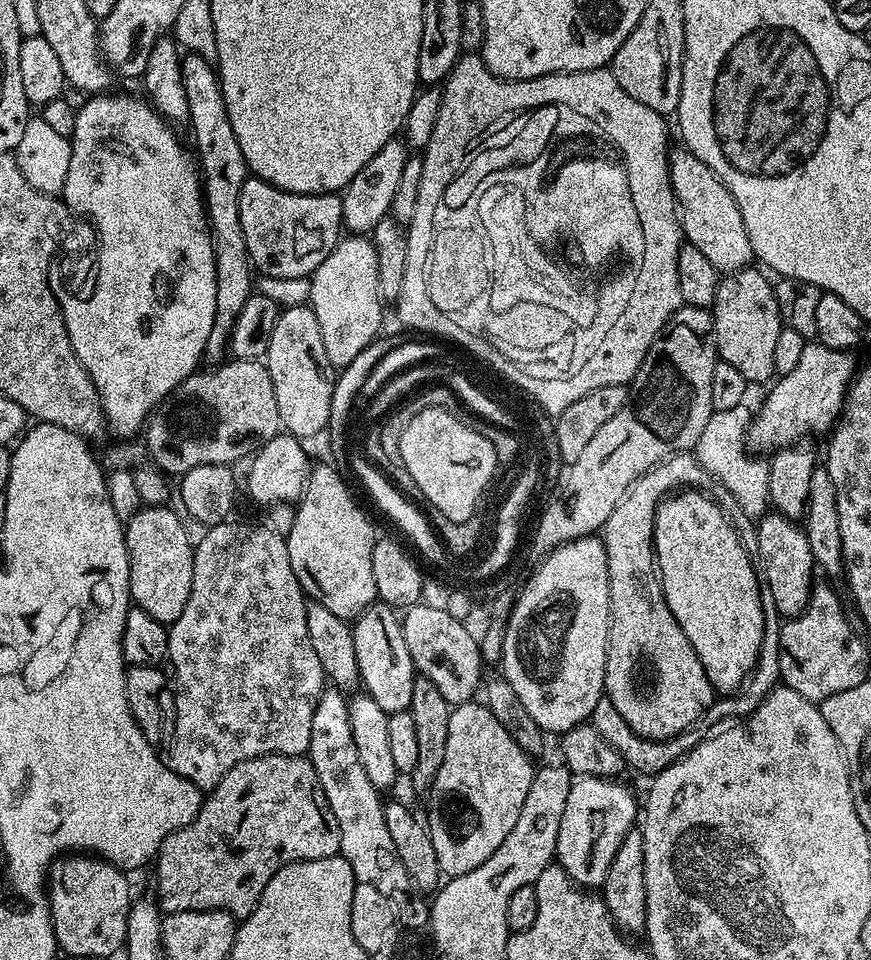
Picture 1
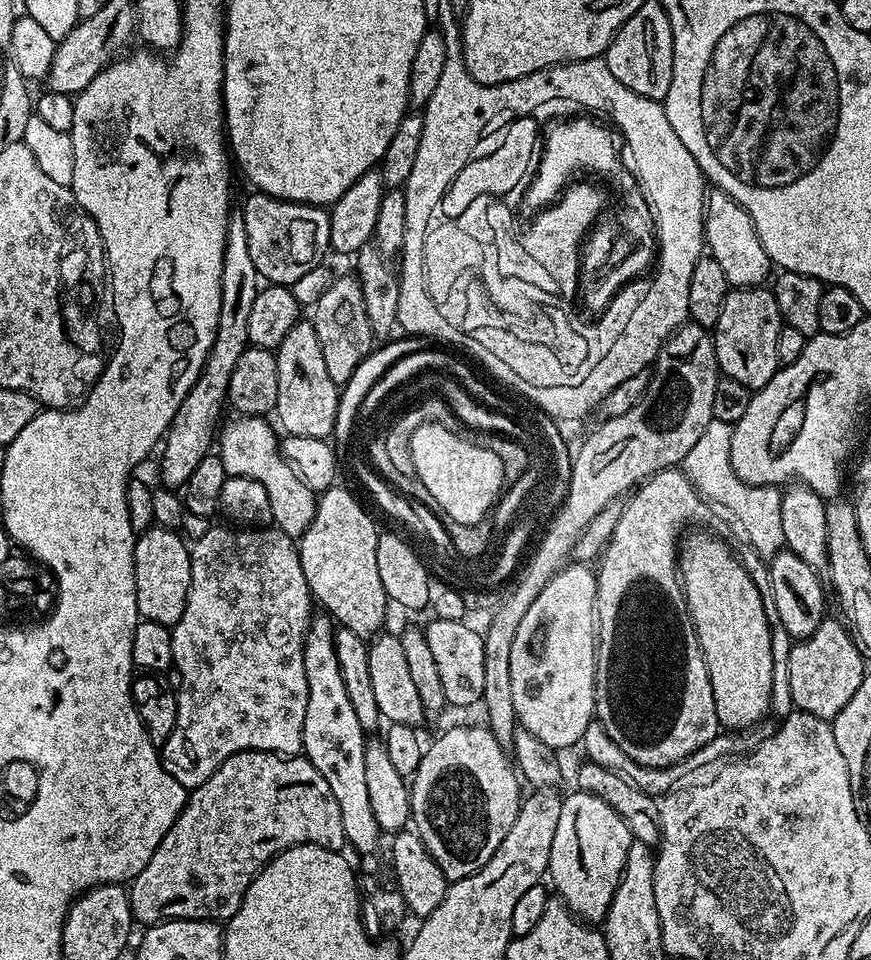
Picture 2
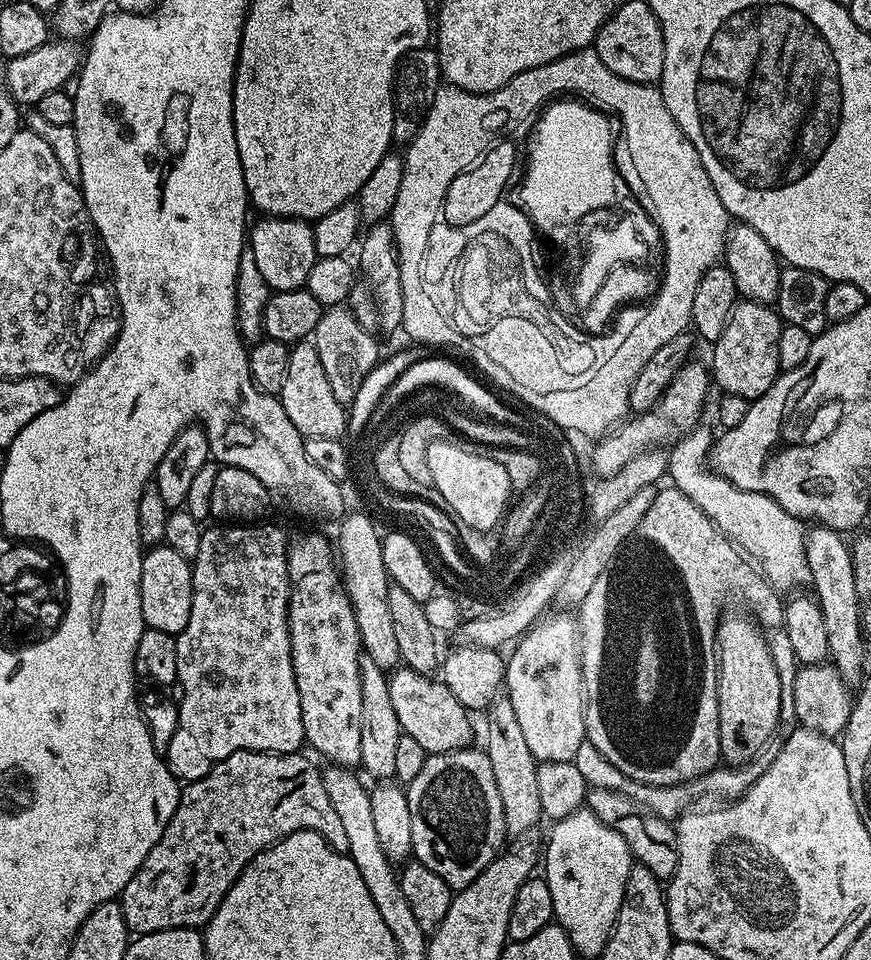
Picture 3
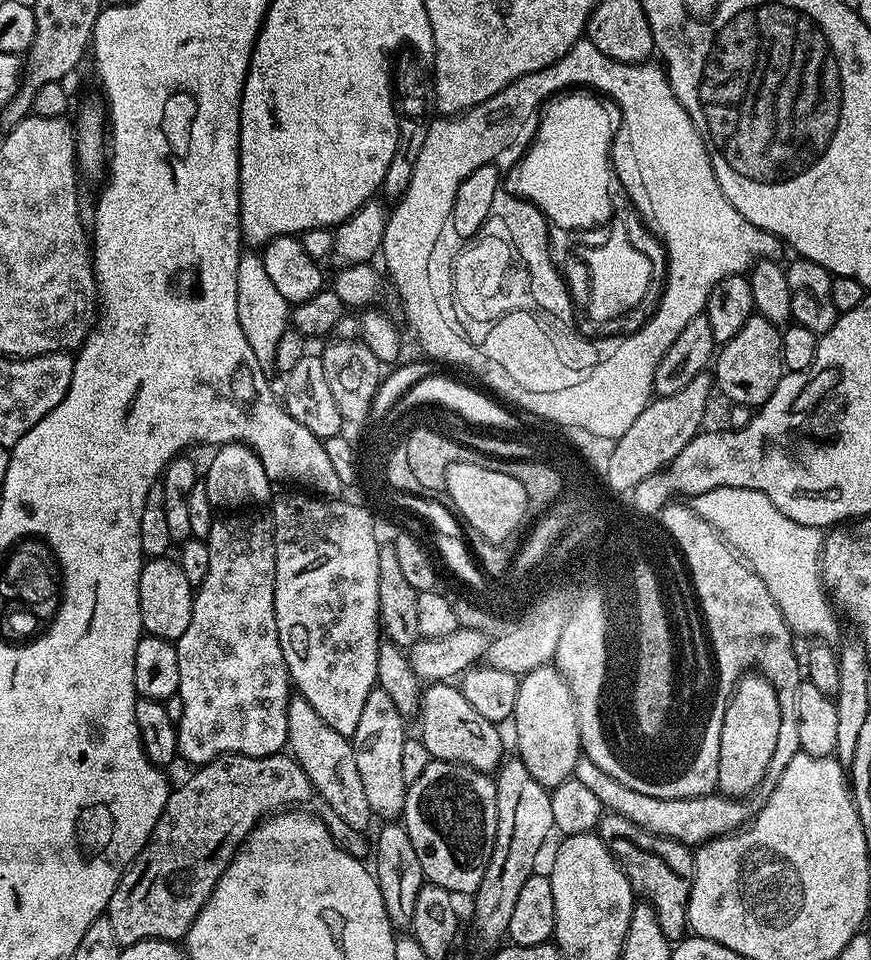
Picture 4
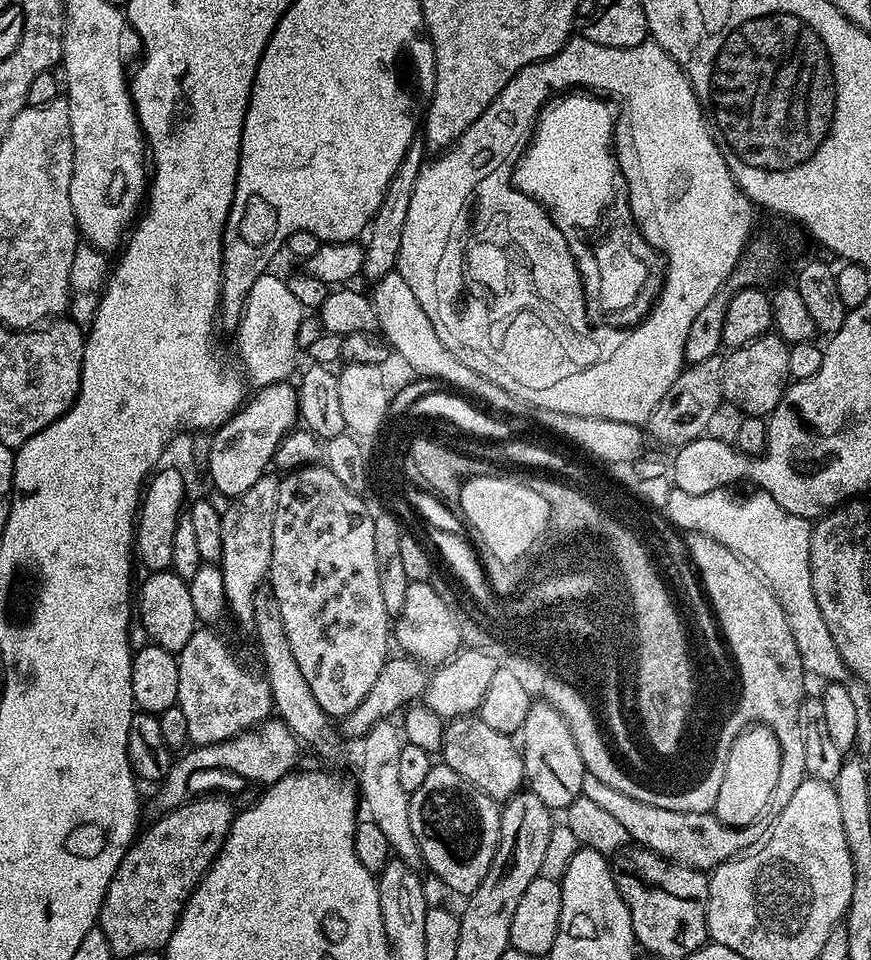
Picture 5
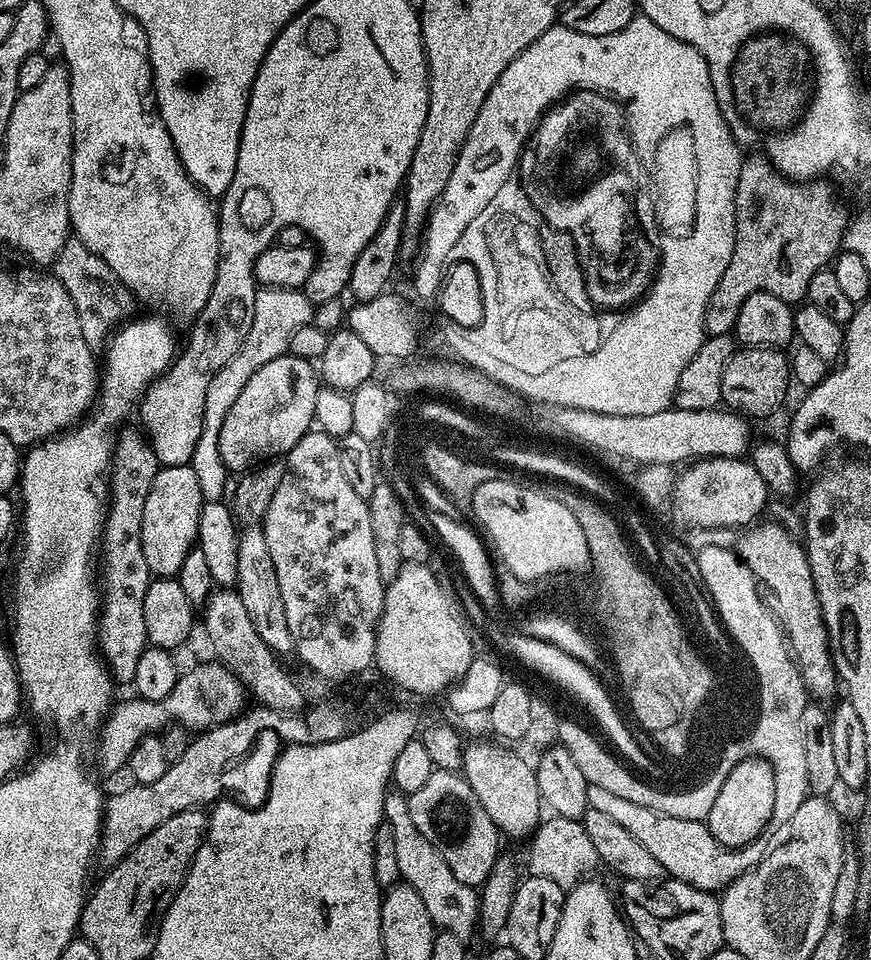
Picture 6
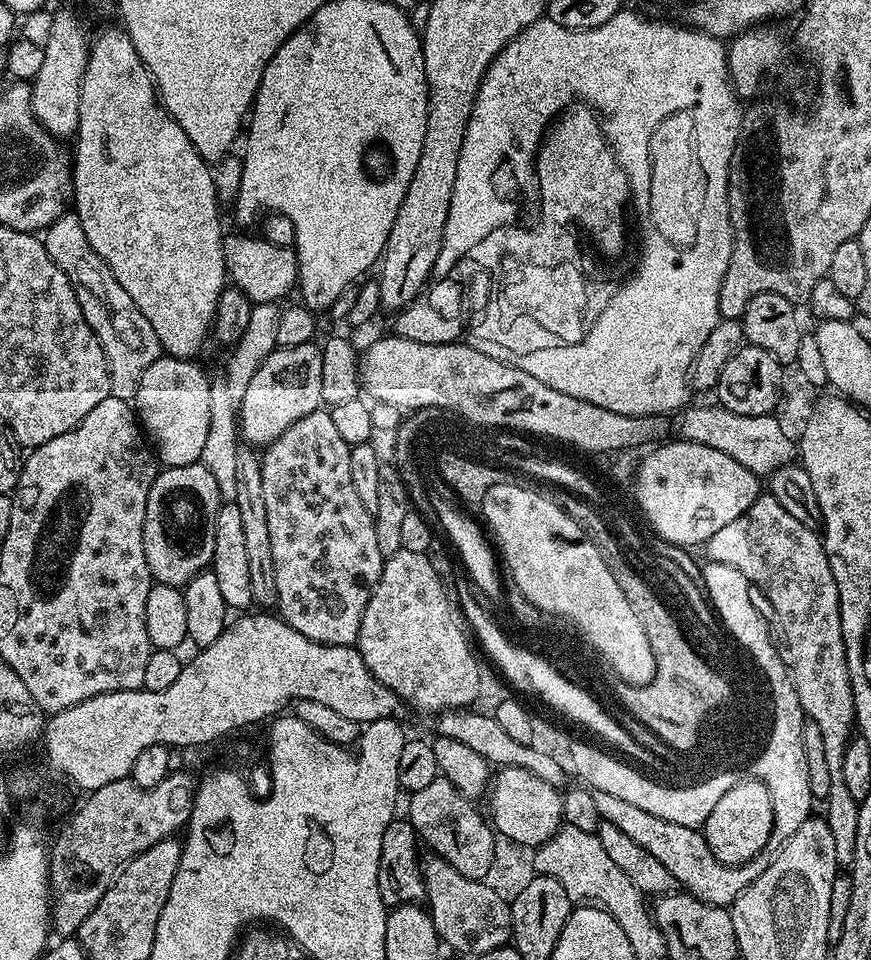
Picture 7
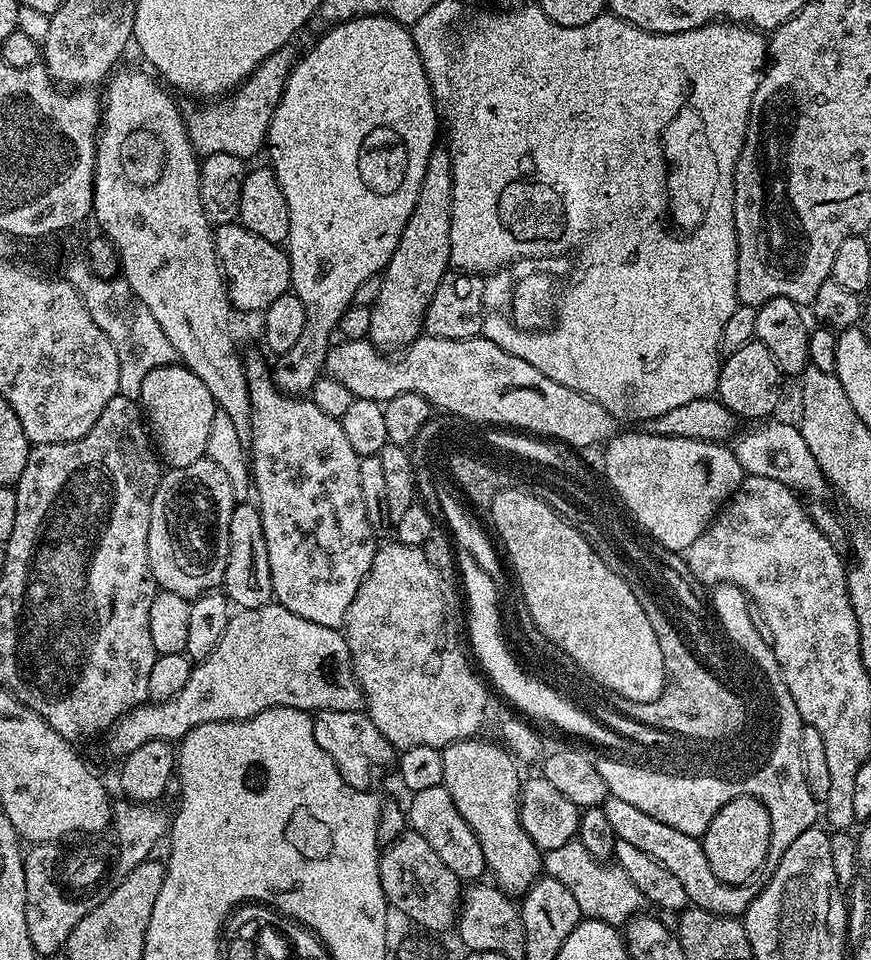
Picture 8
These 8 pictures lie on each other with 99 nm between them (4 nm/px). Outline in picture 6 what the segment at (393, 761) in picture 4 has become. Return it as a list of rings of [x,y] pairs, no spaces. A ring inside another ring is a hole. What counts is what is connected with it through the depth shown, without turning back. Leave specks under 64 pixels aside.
[[[395,790],[388,792],[384,798],[384,818],[390,826],[390,832],[394,834],[394,852],[398,858],[400,880],[409,884],[422,897],[426,914],[430,914],[433,925],[439,931],[458,934],[460,940],[467,941],[468,935],[477,931],[480,922],[480,897],[477,889],[466,886],[466,882],[458,882],[450,866],[446,866],[446,858],[442,858],[442,854],[430,846],[422,830],[414,826],[410,818],[408,797],[404,793]]]

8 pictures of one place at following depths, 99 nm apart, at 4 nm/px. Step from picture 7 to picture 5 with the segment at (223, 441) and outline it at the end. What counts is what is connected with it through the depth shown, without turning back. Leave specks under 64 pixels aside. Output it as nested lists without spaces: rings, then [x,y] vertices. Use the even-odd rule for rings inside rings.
[[[267,272],[254,282],[244,303],[243,318],[234,334],[240,352],[239,363],[251,385],[254,383],[257,389],[262,389],[290,378],[294,358],[298,355],[298,326],[303,317],[304,305],[290,293],[287,281],[282,276],[280,278],[274,272]]]

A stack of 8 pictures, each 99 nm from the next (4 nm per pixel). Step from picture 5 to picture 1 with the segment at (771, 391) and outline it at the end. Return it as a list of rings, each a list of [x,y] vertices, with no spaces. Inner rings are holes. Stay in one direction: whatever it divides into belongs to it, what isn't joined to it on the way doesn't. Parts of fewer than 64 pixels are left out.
[[[756,266],[727,273],[721,279],[710,309],[716,333],[717,357],[734,366],[744,379],[754,384],[764,384],[776,376],[774,346],[782,327],[776,289],[773,281],[768,281],[763,274]]]

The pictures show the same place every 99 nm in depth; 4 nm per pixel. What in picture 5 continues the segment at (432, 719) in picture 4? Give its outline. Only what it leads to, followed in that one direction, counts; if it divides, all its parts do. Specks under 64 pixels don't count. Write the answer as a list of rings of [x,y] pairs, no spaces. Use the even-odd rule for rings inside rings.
[[[479,715],[457,716],[447,721],[444,729],[442,763],[466,777],[482,794],[503,802],[525,787],[524,758],[517,741],[486,726]]]

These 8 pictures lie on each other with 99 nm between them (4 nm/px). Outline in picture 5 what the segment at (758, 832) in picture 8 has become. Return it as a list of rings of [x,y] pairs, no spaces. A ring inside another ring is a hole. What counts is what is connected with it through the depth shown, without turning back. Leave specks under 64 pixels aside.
[[[754,724],[738,734],[730,746],[729,757],[724,760],[725,773],[722,786],[718,786],[716,817],[732,828],[745,828],[765,815],[768,804],[773,803],[778,782],[778,770],[782,766],[780,743],[766,724]]]

